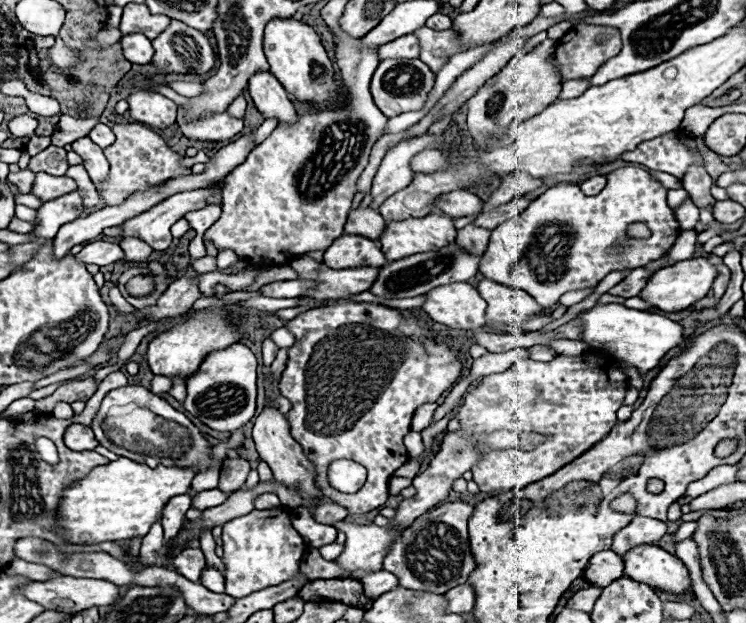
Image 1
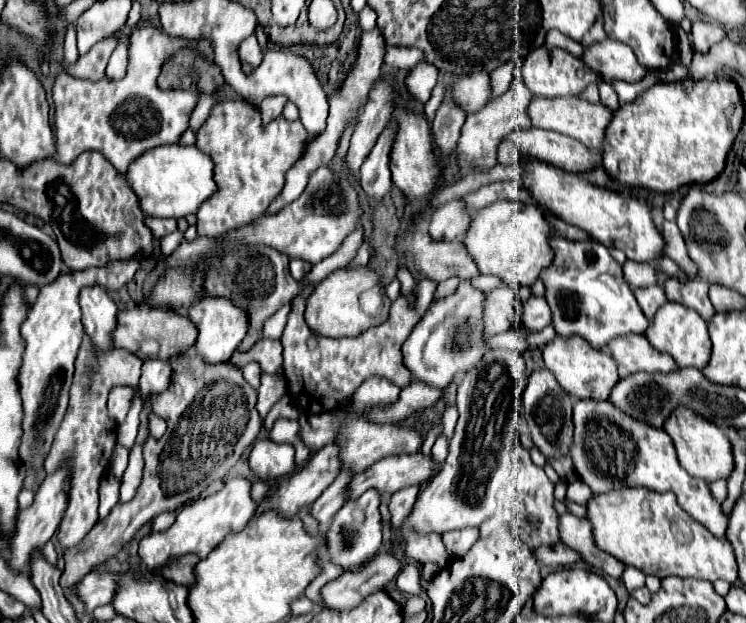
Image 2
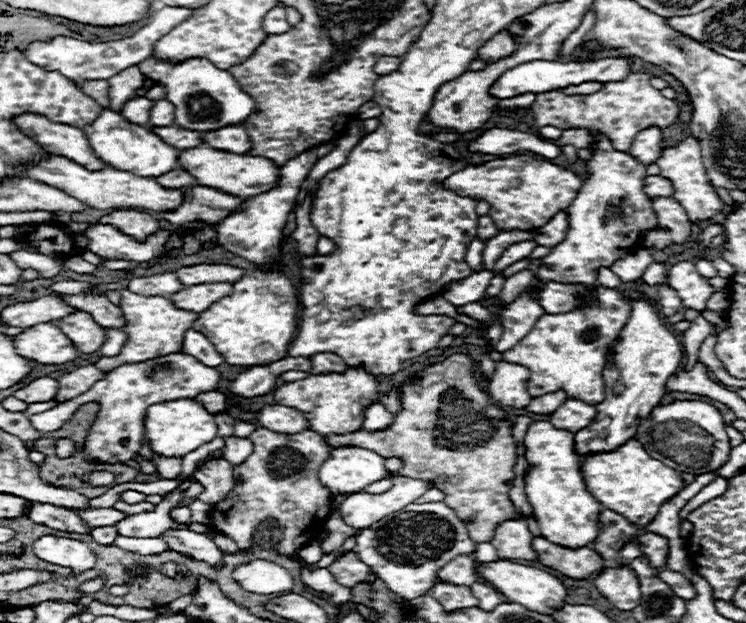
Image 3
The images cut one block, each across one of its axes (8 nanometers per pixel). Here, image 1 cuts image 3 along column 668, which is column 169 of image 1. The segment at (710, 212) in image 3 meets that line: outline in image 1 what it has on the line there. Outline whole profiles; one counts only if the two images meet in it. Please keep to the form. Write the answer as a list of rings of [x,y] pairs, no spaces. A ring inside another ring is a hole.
[[[134,122],[134,124],[114,124],[112,132],[116,134],[116,142],[104,150],[106,158],[110,161],[110,172],[109,177],[101,183],[100,193],[108,206],[119,205],[120,200],[126,200],[128,196],[132,196],[132,192],[152,188],[152,184],[164,184],[164,180],[172,180],[172,176],[188,176],[188,172],[192,172],[190,168],[180,164],[182,156],[170,150],[166,140],[152,128]]]

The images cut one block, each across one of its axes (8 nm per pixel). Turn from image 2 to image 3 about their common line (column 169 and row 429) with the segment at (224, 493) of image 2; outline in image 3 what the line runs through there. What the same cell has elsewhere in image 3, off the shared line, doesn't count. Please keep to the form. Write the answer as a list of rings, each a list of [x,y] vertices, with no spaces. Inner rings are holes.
[[[540,420],[530,424],[524,444],[528,448],[526,458],[532,464],[532,470],[526,474],[526,498],[534,508],[542,536],[562,548],[592,544],[598,538],[598,512],[602,512],[602,504],[584,484],[580,458],[574,452],[574,434]]]

